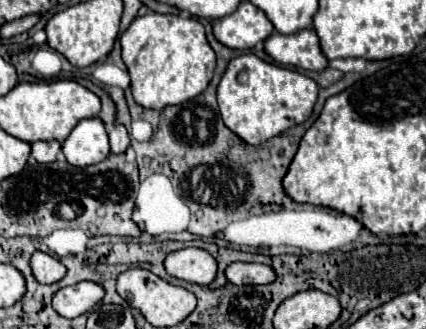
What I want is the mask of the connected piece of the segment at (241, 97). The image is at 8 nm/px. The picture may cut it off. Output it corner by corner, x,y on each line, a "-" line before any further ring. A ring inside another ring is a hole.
243,54
227,64
217,86
219,112
225,126
243,142
259,146
269,138
307,120
317,100
317,84
305,74
263,62
255,54

